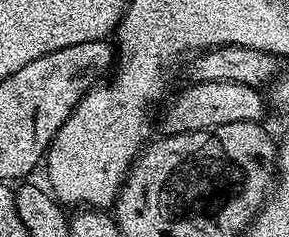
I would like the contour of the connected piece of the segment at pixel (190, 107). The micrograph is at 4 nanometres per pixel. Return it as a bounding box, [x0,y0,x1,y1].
[164,81,267,134]

